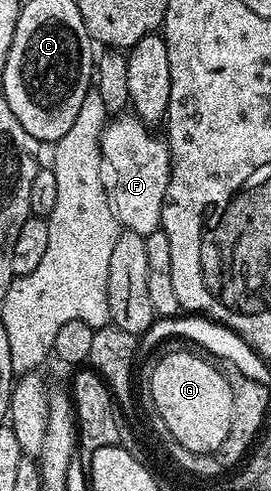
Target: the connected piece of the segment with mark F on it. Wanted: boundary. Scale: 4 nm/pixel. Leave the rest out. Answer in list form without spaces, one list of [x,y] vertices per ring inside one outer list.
[[[119,114],[108,123],[103,130],[103,137],[99,143],[101,154],[101,182],[108,185],[107,199],[111,202],[111,209],[119,219],[120,229],[136,232],[148,236],[161,228],[161,206],[165,202],[165,190],[169,186],[171,173],[171,151],[166,139],[159,136],[158,131],[152,130],[134,114]]]

